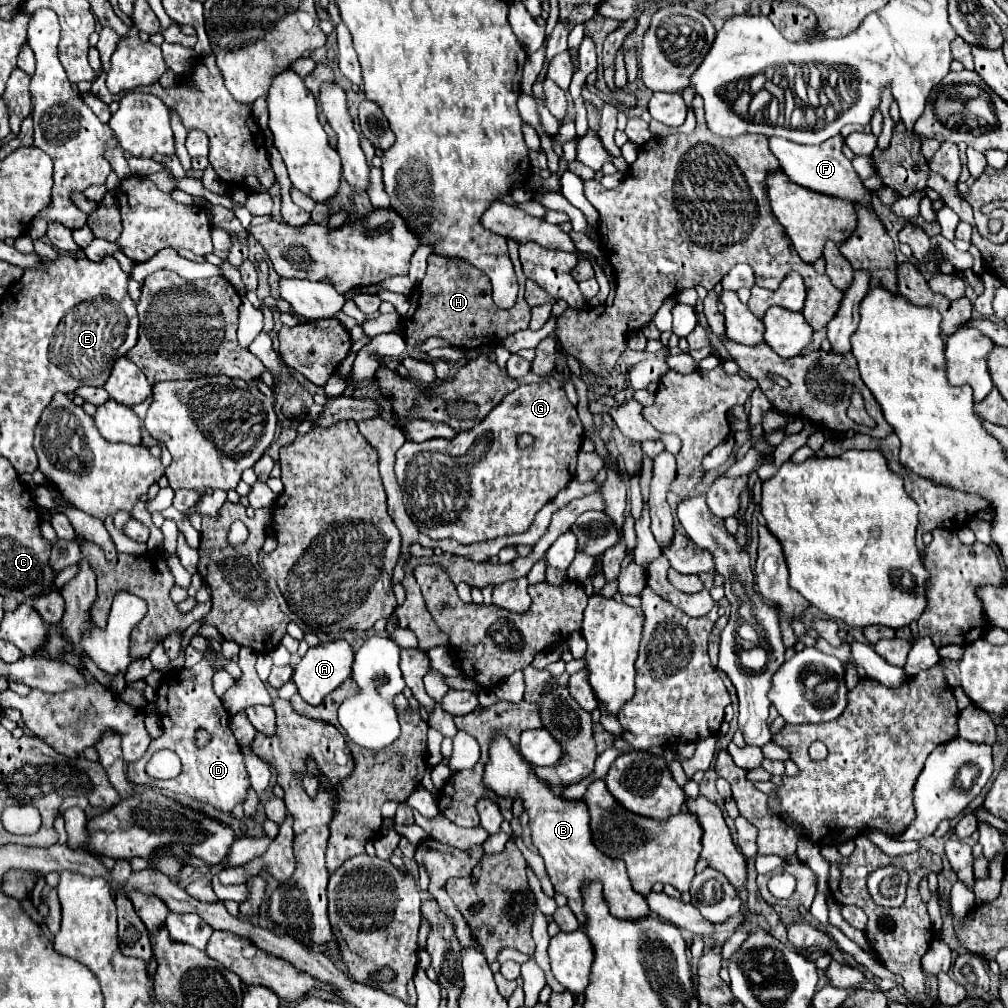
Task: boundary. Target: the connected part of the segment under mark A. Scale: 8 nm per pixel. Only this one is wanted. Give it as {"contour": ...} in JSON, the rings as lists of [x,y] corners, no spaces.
{"contour":[[[336,640],[330,644],[320,644],[310,648],[306,656],[296,664],[292,682],[298,686],[298,694],[312,706],[318,706],[330,692],[334,692],[346,678],[352,674],[352,660],[354,652],[346,640]]]}

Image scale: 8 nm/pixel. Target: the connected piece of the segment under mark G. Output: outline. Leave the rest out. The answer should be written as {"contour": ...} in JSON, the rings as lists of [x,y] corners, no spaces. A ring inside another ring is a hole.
{"contour":[[[550,382],[522,384],[514,390],[514,416],[496,416],[494,408],[482,422],[466,432],[458,432],[452,440],[432,438],[422,442],[422,446],[406,442],[398,450],[396,476],[404,492],[406,512],[410,514],[416,528],[430,538],[452,538],[464,546],[526,532],[536,512],[574,478],[576,456],[582,440],[584,428],[578,412],[560,386]],[[522,434],[530,434],[534,438],[534,442],[526,448],[518,448],[518,438]]]}

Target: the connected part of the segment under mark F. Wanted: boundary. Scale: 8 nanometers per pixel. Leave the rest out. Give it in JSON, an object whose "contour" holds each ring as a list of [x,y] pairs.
{"contour":[[[834,136],[826,142],[822,142],[820,146],[802,146],[802,144],[784,140],[784,138],[770,138],[772,154],[780,160],[782,170],[794,184],[810,188],[820,194],[830,194],[834,198],[846,198],[852,204],[866,206],[866,208],[874,210],[872,192],[864,188],[862,180],[858,178],[858,174],[852,168],[852,162],[842,154],[842,146],[844,146],[842,136]]]}

